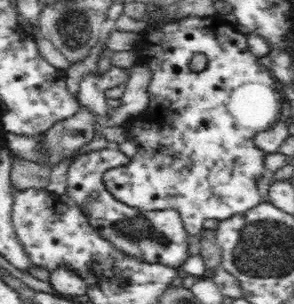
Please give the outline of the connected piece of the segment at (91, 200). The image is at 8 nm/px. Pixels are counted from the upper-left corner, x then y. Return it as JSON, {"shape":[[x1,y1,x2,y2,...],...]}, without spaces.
{"shape":[[111,147,106,150,97,150,88,152,74,157,68,169,68,189,70,203,75,204,88,219,89,225,106,240,109,240,116,251,121,254,128,255,129,258,137,259,137,262,144,262,148,264,163,264,165,267,178,268,181,266,188,256,188,237,184,230,184,223,180,219,180,213,174,209,166,209,161,211,143,211,139,208,134,208,125,205,120,200,116,199,105,188,102,183,102,176,104,172,127,165,131,160,130,157,122,154,116,147]]}

